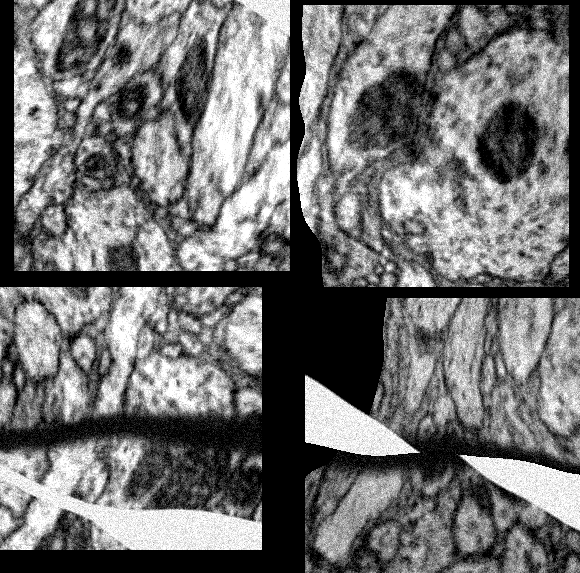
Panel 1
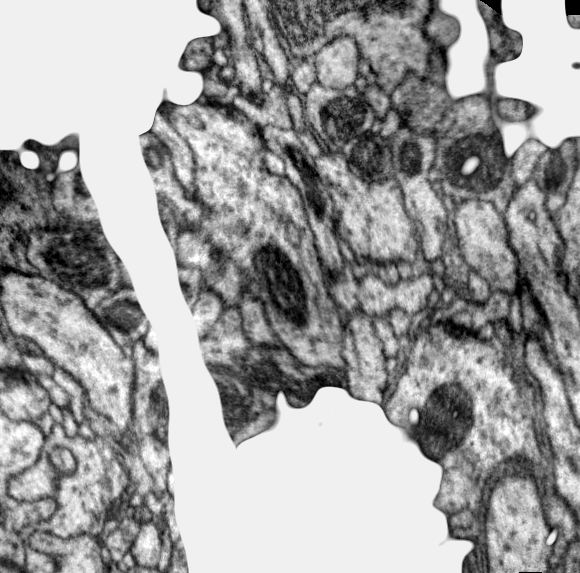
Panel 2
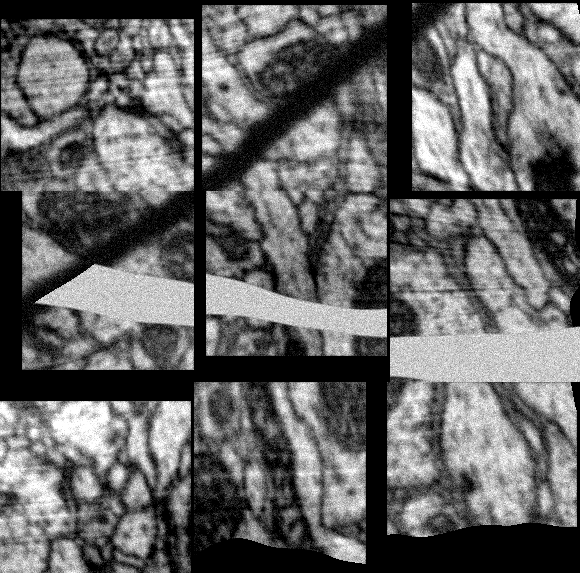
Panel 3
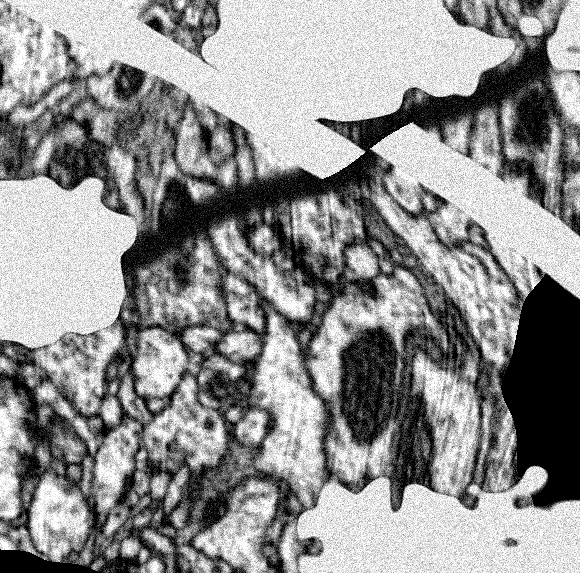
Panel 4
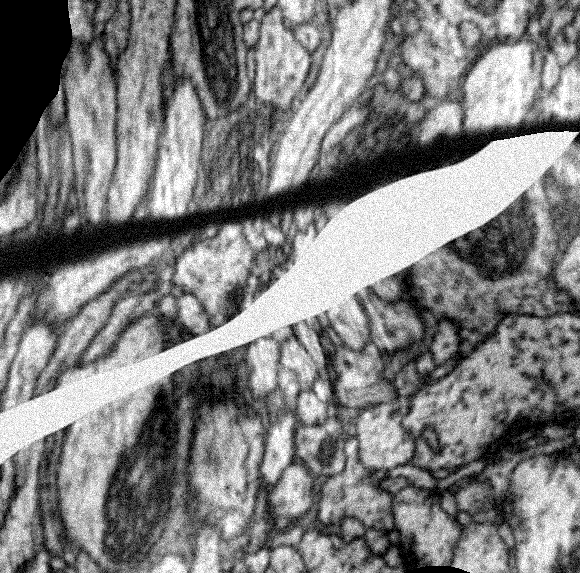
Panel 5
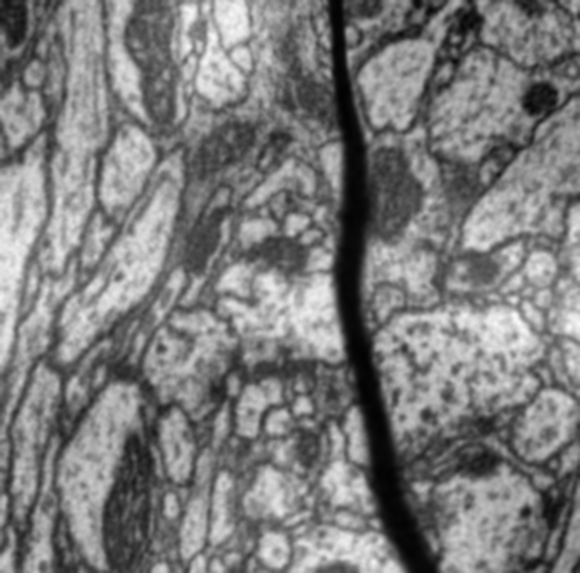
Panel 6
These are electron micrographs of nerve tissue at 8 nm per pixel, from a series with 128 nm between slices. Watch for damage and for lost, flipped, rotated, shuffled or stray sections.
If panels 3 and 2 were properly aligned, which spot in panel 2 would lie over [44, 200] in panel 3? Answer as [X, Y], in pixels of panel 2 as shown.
[50, 243]

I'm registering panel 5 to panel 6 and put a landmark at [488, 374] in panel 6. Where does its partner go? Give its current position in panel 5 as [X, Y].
[574, 375]

